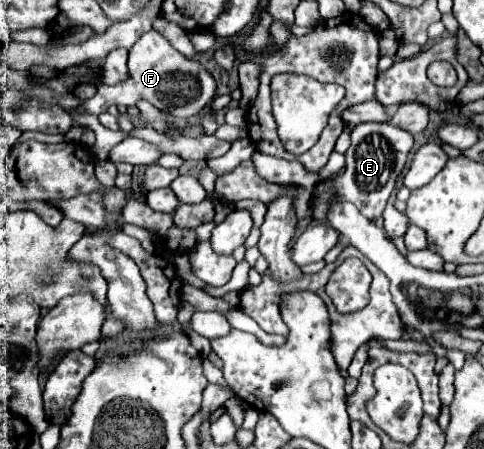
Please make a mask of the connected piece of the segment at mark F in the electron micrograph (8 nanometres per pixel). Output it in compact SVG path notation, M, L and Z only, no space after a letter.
M152 28L130 50L128 78L114 86L106 86L106 84L98 86L94 98L86 100L82 108L78 108L76 112L90 112L98 116L106 112L112 104L136 106L138 100L148 100L158 110L168 110L172 118L186 120L196 116L204 108L208 108L214 94L216 94L216 80L212 78L212 74L200 62L180 54L158 30Z

